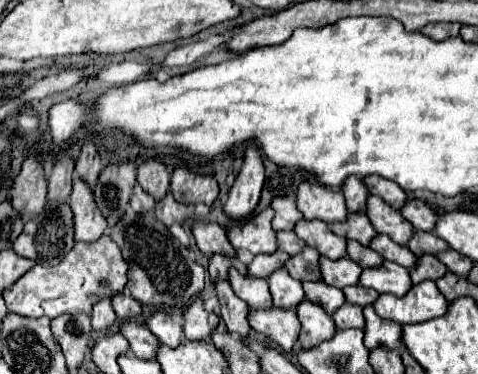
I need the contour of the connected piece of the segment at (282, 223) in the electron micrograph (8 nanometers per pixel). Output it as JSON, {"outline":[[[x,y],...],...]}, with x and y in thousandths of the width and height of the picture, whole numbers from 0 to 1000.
{"outline":[[[575,527],[567,553],[575,559],[575,586],[571,586],[571,618],[609,618],[617,596],[634,580],[630,564],[621,559],[617,537],[605,527]]]}

